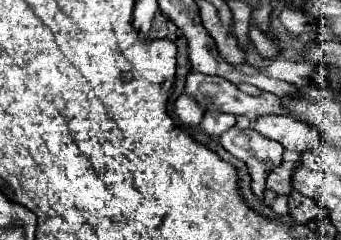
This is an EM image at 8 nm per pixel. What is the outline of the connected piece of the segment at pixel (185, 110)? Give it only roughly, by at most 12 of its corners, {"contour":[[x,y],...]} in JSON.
{"contour":[[189,97],[175,101],[175,113],[185,127],[197,127],[203,109]]}

